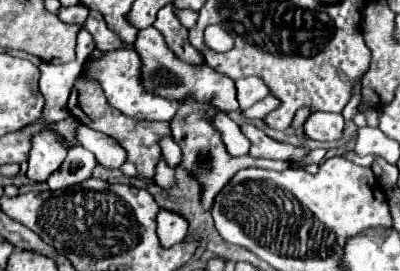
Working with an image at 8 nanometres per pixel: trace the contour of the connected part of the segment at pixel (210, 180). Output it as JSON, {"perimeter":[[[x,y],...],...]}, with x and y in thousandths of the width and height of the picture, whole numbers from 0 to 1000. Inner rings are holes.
{"perimeter":[[[480,354],[460,362],[445,376],[450,399],[435,421],[435,435],[425,443],[425,480],[430,480],[430,509],[435,524],[455,546],[455,590],[450,590],[450,620],[475,627],[485,664],[500,679],[500,753],[510,775],[530,775],[535,760],[535,731],[540,716],[560,694],[560,679],[605,620],[615,613],[650,613],[650,620],[675,620],[675,627],[715,627],[725,605],[710,590],[655,590],[655,583],[635,583],[625,568],[610,576],[575,576],[550,487],[535,472],[530,435],[540,428],[540,399],[530,384],[515,376],[495,376]]]}

